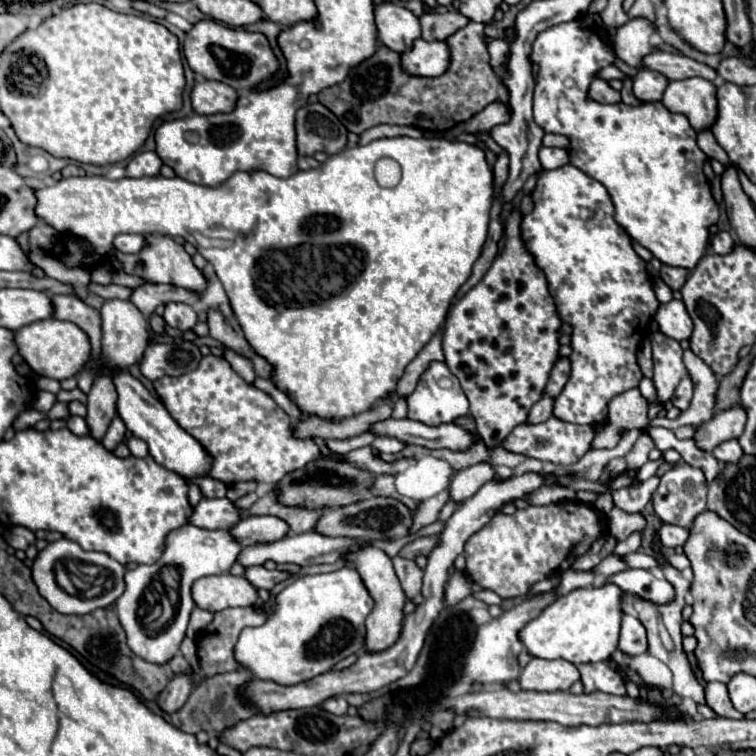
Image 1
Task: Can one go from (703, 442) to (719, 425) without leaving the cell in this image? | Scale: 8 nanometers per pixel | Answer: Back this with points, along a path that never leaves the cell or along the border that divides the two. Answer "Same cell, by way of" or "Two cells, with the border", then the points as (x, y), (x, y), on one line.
Same cell, by way of (714, 437)

